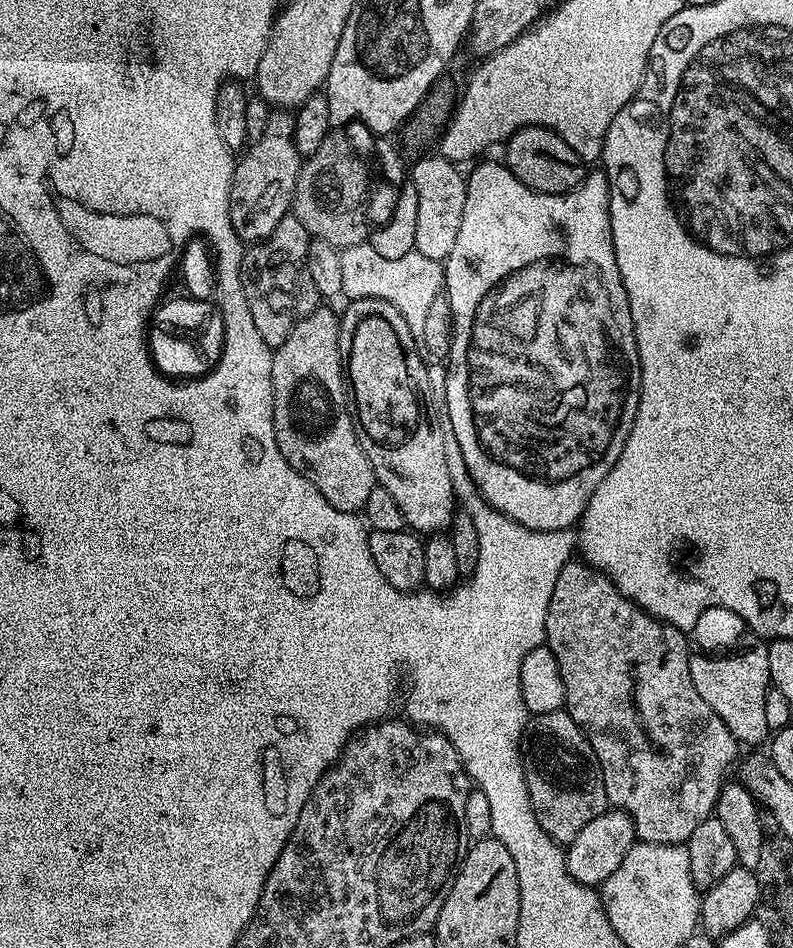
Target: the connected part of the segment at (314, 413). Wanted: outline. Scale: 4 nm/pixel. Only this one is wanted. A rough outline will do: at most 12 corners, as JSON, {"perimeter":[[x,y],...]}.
{"perimeter":[[318,306],[272,354],[278,450],[359,513],[356,437],[340,320]]}

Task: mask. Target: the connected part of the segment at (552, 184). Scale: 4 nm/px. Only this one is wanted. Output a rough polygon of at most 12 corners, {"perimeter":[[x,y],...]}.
{"perimeter":[[520,128],[503,163],[530,190],[584,183],[585,161],[551,128]]}

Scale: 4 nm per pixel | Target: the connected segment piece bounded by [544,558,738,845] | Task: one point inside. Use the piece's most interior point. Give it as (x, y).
(664, 753)

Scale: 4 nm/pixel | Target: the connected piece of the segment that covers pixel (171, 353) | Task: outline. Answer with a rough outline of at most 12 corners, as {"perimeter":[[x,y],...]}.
{"perimeter":[[165,299],[150,317],[152,360],[199,378],[222,359],[215,303]]}

